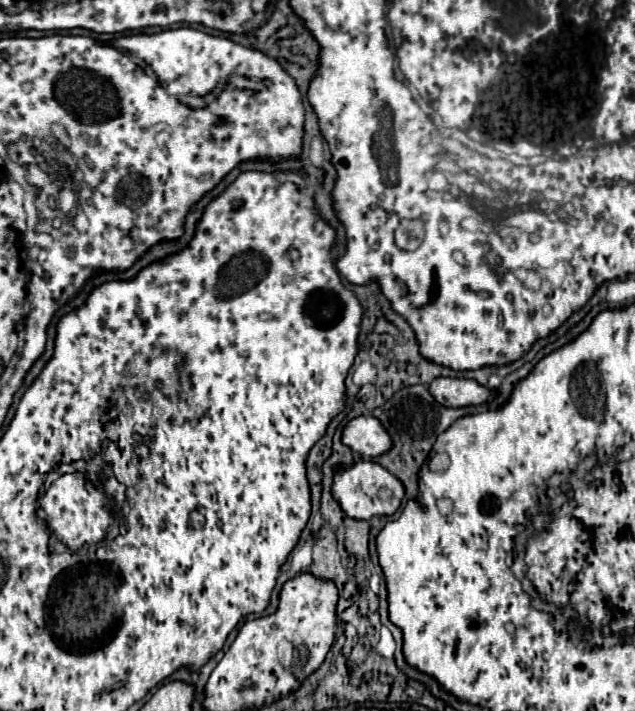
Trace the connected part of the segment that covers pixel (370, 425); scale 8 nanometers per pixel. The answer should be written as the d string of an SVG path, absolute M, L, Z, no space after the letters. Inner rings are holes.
M360 415L342 433L344 445L362 457L378 457L392 449L392 437L374 415Z

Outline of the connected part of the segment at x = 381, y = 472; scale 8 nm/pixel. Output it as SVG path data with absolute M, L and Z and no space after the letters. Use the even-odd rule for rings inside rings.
M356 459L350 469L342 469L334 475L332 493L342 511L352 519L372 519L382 515L394 515L404 499L404 485L390 471L370 459Z

